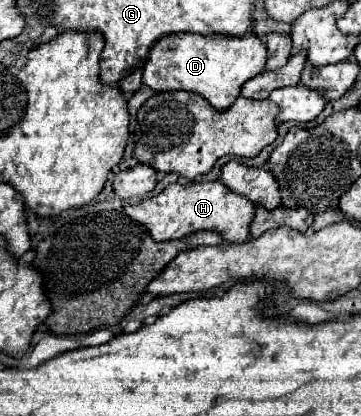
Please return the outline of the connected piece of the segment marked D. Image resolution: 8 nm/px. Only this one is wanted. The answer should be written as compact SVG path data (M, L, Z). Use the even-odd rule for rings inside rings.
M171 34L151 48L143 66L143 84L155 92L193 92L203 96L215 110L227 110L239 98L241 86L263 72L265 60L267 48L255 34L241 38Z

